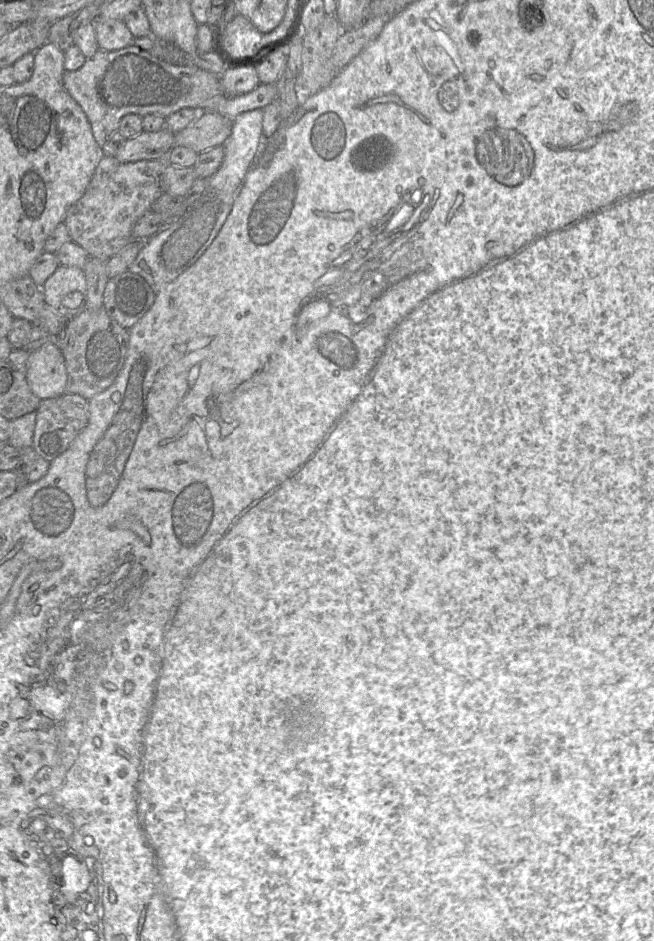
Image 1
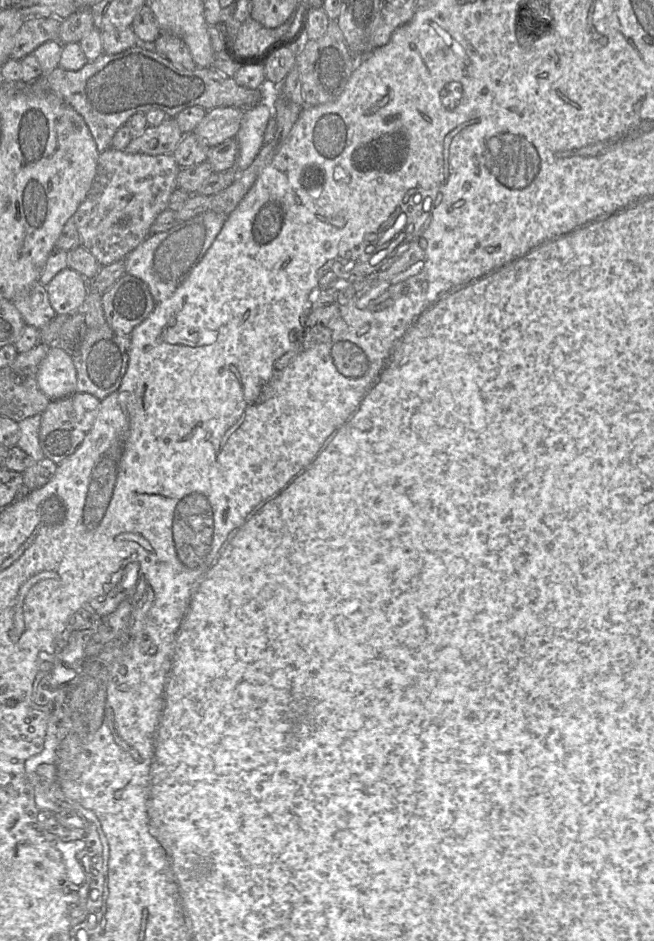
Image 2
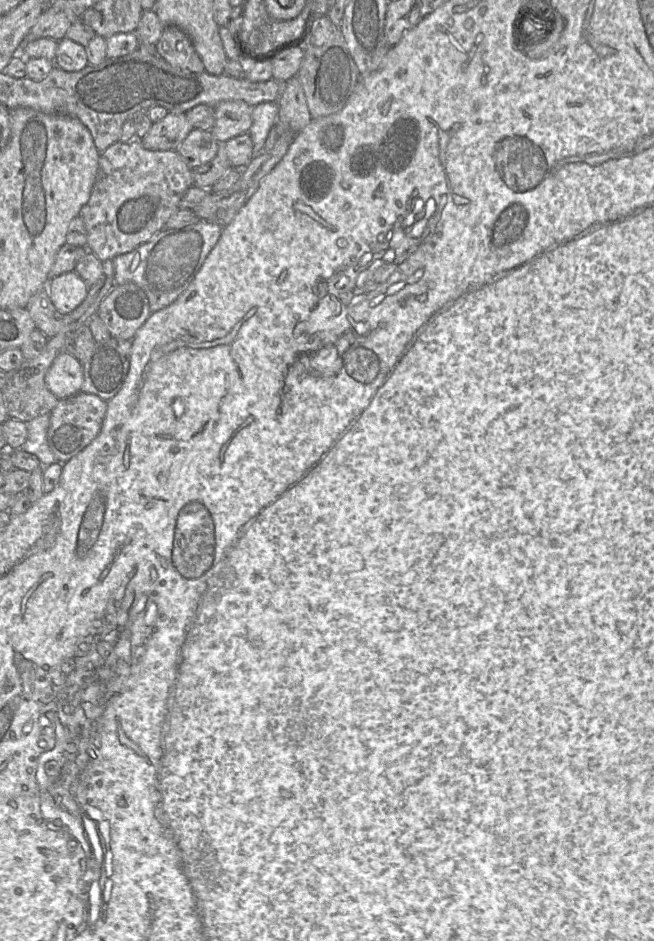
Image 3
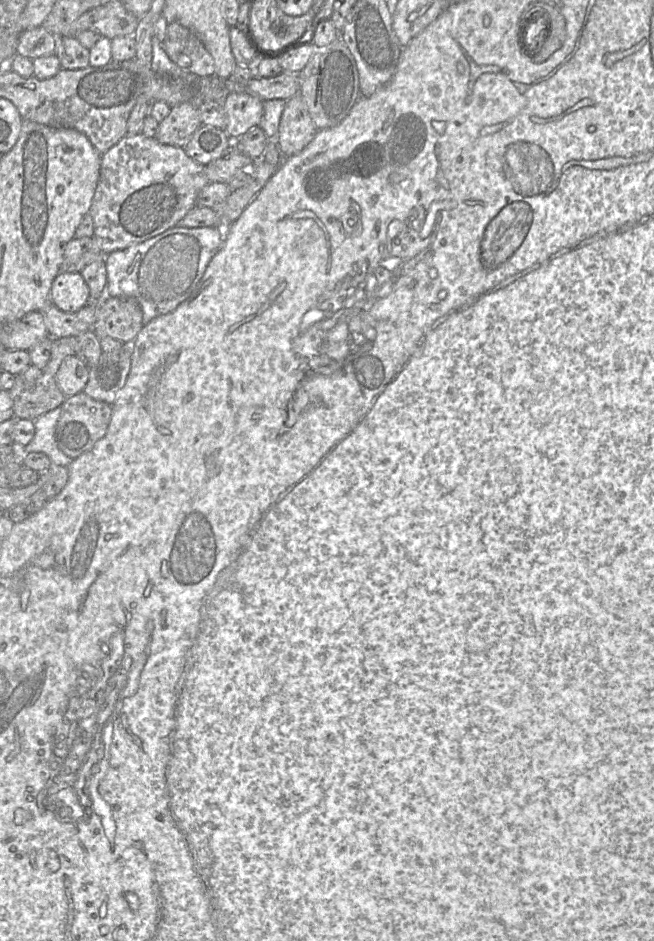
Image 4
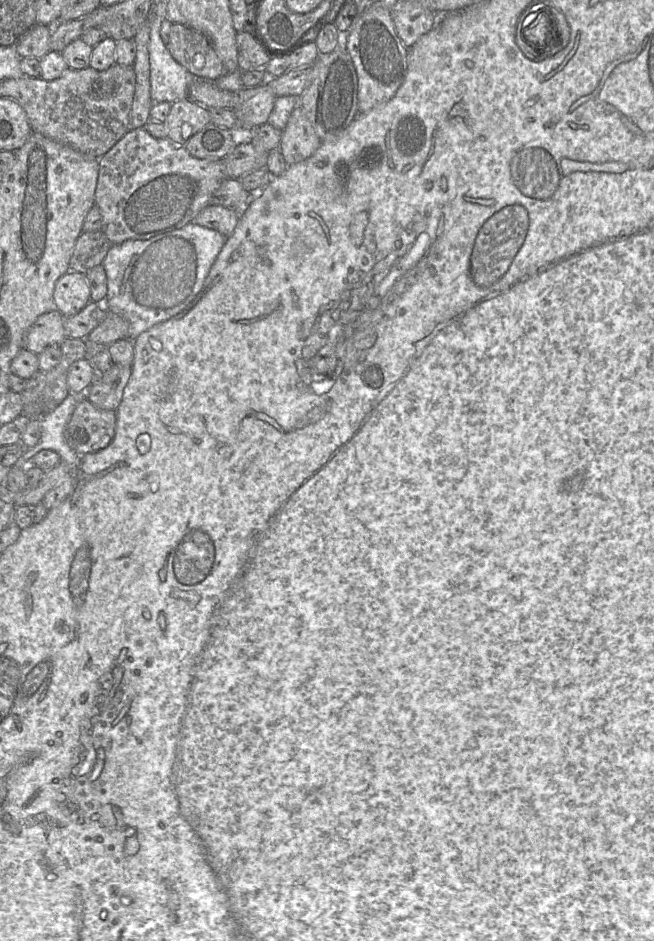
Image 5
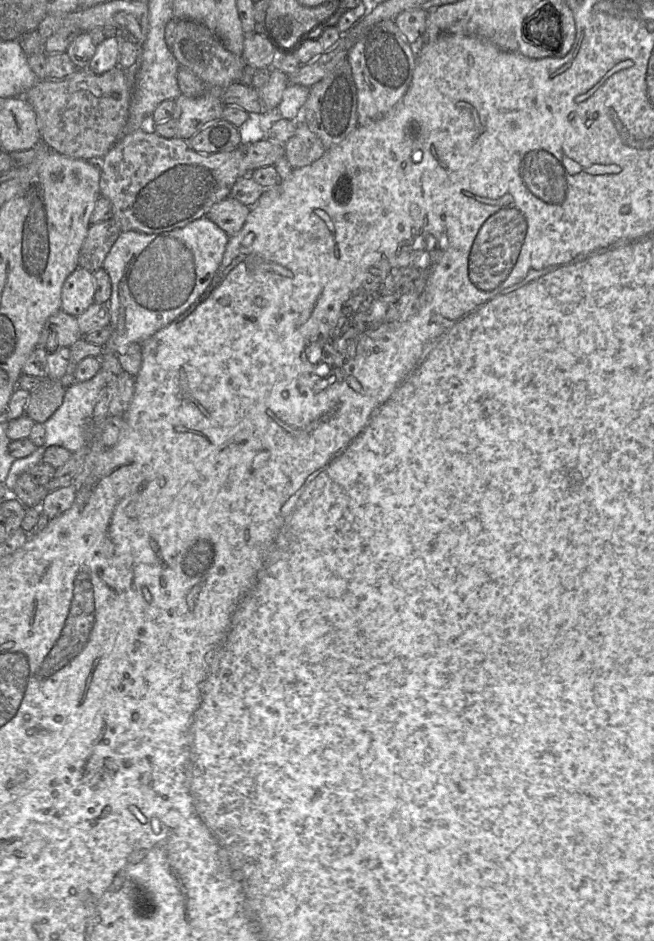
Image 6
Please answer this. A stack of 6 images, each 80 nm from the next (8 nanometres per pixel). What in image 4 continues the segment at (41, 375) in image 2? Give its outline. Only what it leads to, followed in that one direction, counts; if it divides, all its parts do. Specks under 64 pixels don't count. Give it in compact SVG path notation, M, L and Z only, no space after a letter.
M76 355L67 356L61 363L56 382L66 397L83 392L89 379L89 368Z

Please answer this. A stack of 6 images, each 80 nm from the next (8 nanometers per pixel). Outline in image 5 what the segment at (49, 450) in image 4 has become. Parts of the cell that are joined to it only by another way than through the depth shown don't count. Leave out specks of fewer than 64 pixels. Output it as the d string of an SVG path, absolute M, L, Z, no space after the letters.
M70 393L56 409L39 419L41 428L40 441L36 446L26 448L14 467L26 468L30 465L32 457L41 450L55 451L59 454L61 462L69 465L73 470L78 466L81 456L67 444L65 429L77 403L82 398L85 398L85 393Z

